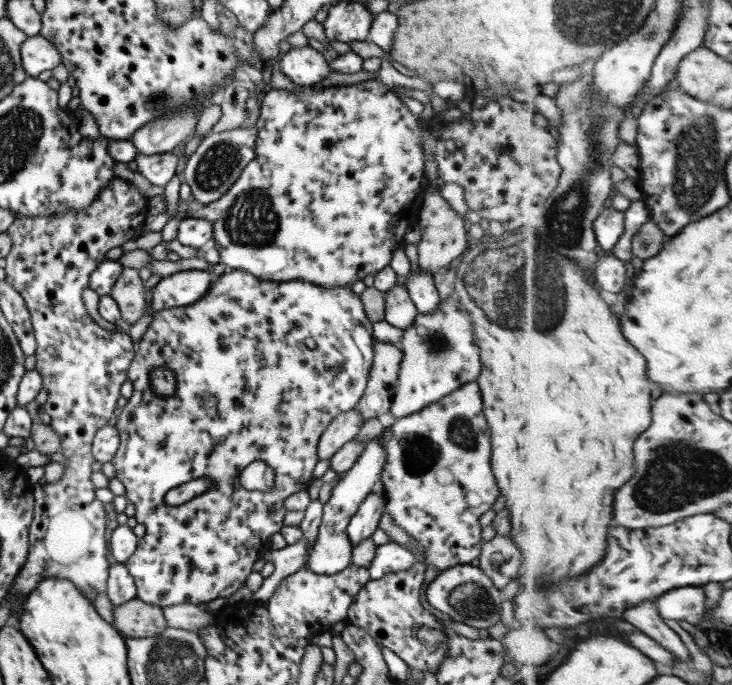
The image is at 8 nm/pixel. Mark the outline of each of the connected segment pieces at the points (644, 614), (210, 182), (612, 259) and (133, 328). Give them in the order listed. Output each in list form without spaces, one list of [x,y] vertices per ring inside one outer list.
[[[645,600],[633,608],[627,608],[623,618],[635,626],[637,630],[651,636],[663,648],[673,652],[679,661],[689,662],[691,660],[689,647],[685,645],[685,641],[676,630],[663,622],[655,600]]]
[[[255,126],[249,128],[233,128],[233,130],[221,130],[221,132],[208,132],[193,153],[191,153],[183,169],[183,180],[189,186],[195,205],[208,205],[219,198],[233,184],[233,181],[241,174],[243,167],[253,160]]]
[[[607,253],[597,260],[595,267],[596,285],[617,296],[625,290],[627,282],[627,266],[625,261],[619,259],[615,254]]]
[[[187,270],[160,277],[151,290],[148,311],[127,329],[128,336],[133,340],[133,350],[139,350],[139,338],[145,333],[155,313],[193,304],[205,296],[213,283],[211,275],[210,270]]]

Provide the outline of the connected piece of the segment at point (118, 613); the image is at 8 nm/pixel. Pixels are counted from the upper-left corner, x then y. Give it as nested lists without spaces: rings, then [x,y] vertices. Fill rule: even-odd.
[[[137,598],[113,606],[113,628],[121,636],[149,638],[160,635],[167,628],[161,607]]]

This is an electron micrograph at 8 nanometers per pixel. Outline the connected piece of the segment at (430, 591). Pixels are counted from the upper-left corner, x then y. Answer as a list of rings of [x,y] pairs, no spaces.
[[[470,564],[449,566],[429,582],[425,598],[435,610],[447,614],[453,621],[463,622],[477,629],[496,626],[499,621],[500,604],[505,596],[476,566]]]

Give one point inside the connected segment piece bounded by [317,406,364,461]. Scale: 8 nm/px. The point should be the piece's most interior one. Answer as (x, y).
(344, 427)

